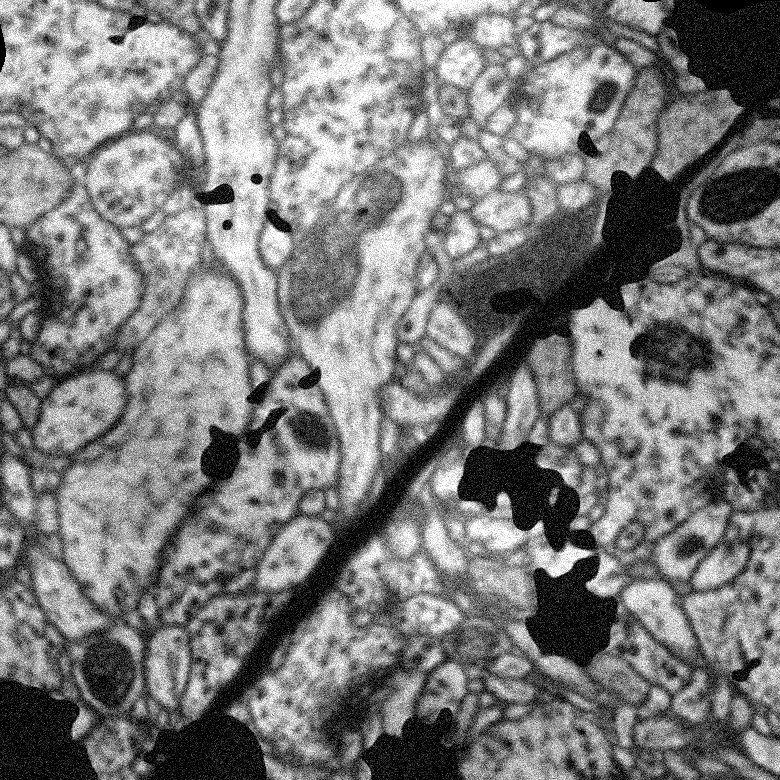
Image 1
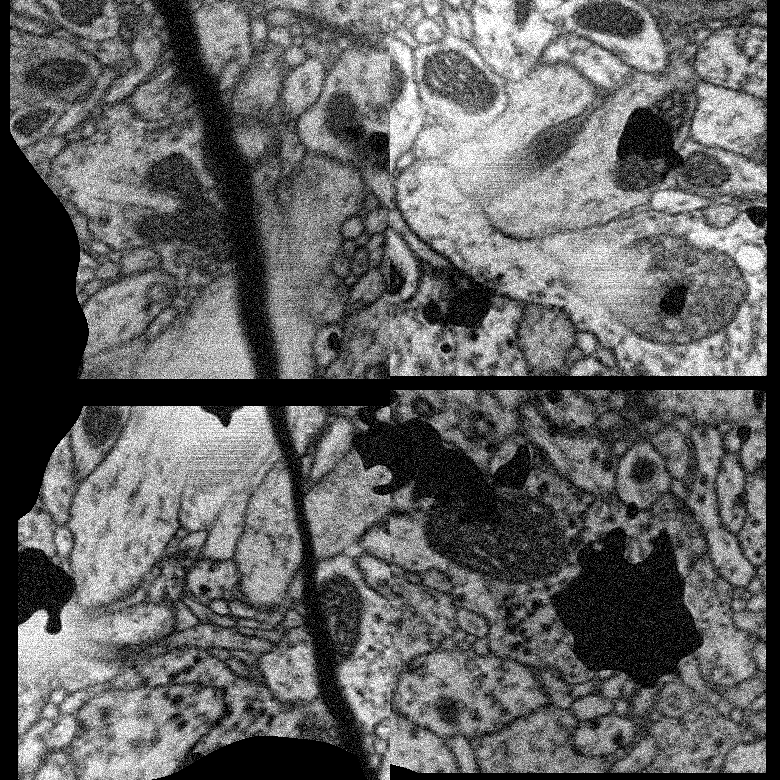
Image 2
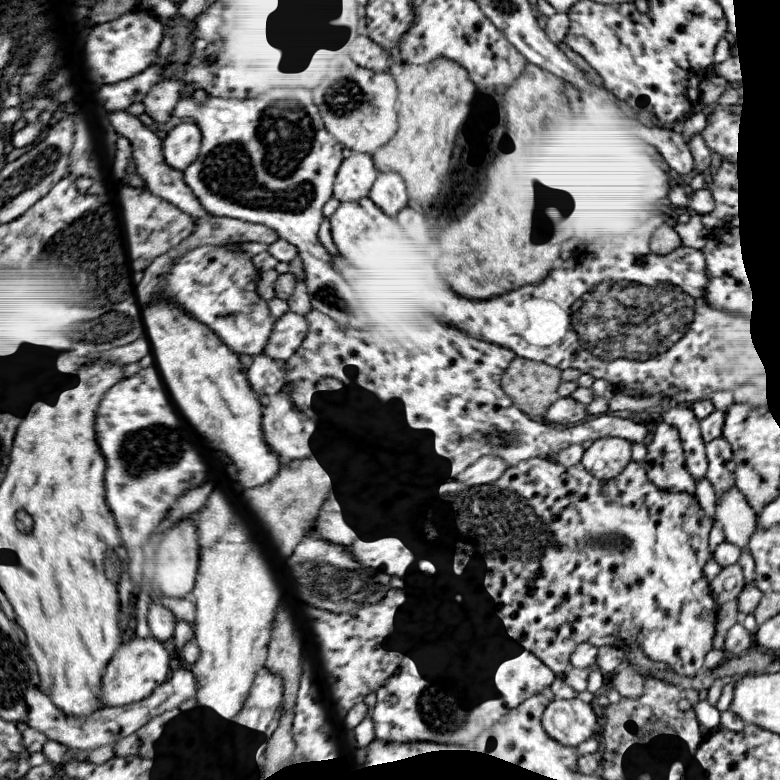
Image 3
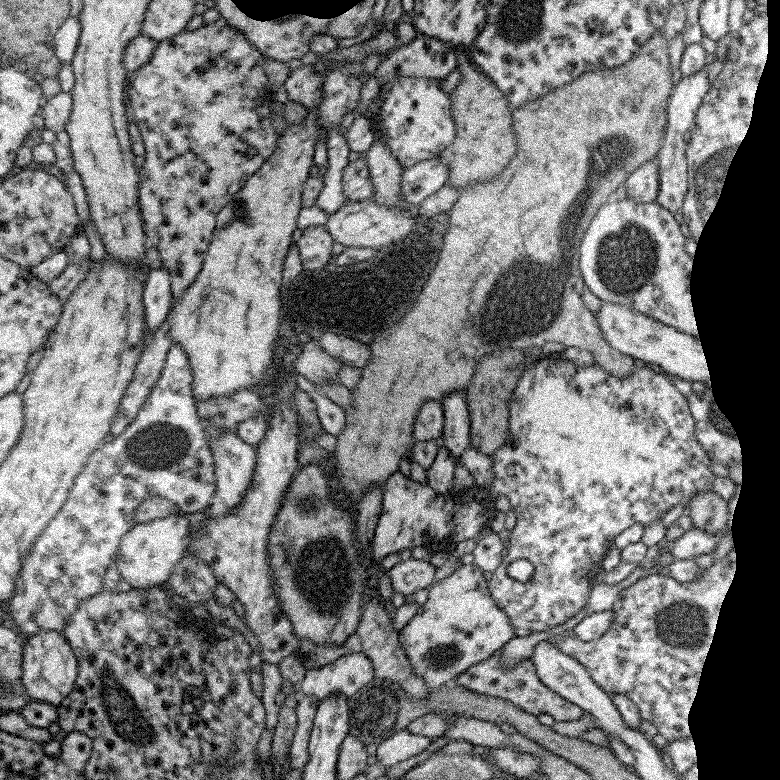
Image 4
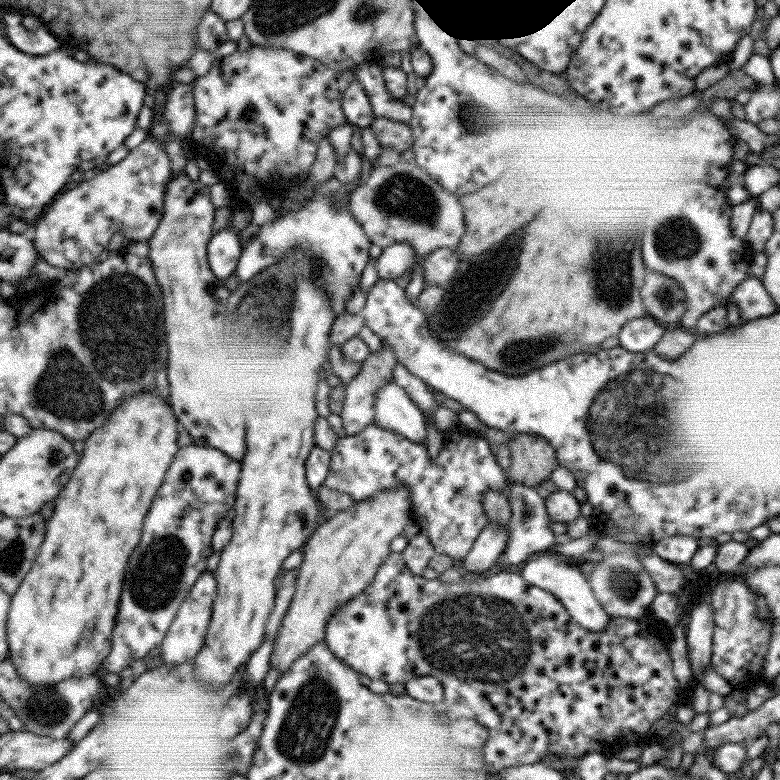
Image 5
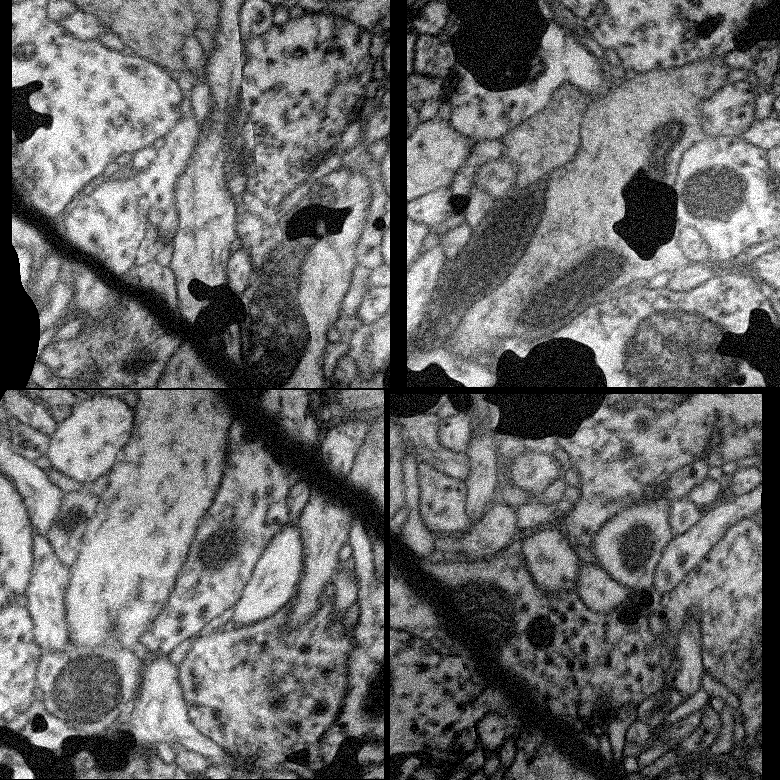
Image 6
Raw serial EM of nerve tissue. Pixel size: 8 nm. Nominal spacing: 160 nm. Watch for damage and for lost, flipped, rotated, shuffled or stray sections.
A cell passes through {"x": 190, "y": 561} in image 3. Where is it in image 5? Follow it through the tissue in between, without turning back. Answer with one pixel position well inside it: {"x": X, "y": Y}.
{"x": 188, "y": 635}

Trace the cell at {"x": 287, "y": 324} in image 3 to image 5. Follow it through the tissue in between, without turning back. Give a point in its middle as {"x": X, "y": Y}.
{"x": 361, "y": 409}

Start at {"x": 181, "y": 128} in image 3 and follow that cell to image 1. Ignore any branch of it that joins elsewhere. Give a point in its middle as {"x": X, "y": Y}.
{"x": 277, "y": 244}

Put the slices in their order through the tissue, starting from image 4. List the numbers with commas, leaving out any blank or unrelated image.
4, 1, 6, 5, 2, 3

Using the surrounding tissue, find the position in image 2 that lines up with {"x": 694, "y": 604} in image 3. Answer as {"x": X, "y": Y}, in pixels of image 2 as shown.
{"x": 734, "y": 629}

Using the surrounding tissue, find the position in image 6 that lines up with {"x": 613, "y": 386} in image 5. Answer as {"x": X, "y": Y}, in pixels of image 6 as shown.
{"x": 639, "y": 322}

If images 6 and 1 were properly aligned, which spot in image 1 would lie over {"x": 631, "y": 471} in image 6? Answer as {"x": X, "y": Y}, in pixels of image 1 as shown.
{"x": 678, "y": 467}

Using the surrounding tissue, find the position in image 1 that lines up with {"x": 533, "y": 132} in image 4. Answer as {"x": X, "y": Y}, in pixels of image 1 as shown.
{"x": 701, "y": 114}

